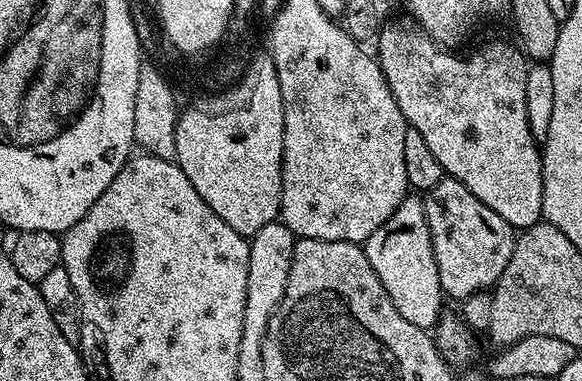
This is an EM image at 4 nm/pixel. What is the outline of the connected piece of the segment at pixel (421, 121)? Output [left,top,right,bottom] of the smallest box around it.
[378,22,542,229]

